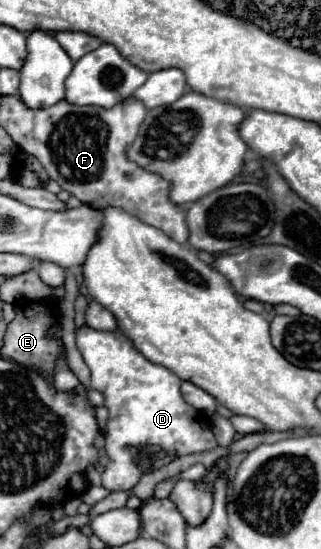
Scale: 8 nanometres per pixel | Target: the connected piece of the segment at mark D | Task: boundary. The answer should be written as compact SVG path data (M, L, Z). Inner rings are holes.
M82 327L76 331L78 349L92 371L92 387L102 391L108 409L106 447L108 463L102 471L102 487L112 491L128 491L142 477L136 465L138 451L148 445L160 447L176 455L202 453L214 449L216 437L204 413L188 405L180 395L180 377L162 365L148 361L122 331L96 331Z

